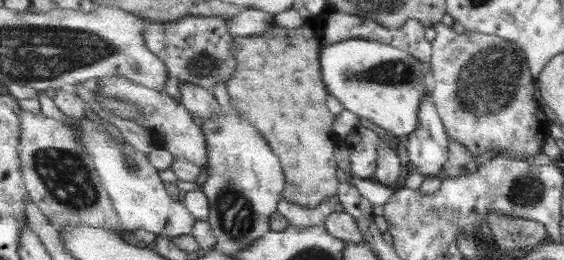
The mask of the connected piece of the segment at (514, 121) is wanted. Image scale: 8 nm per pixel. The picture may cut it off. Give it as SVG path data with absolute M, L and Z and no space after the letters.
M440 22L433 25L435 37L430 43L430 82L428 97L438 113L448 140L456 141L473 156L503 149L511 157L534 157L541 159L541 148L548 137L548 121L538 102L533 98L532 77L524 62L521 50L512 42L497 36L464 30L455 33L451 27Z

